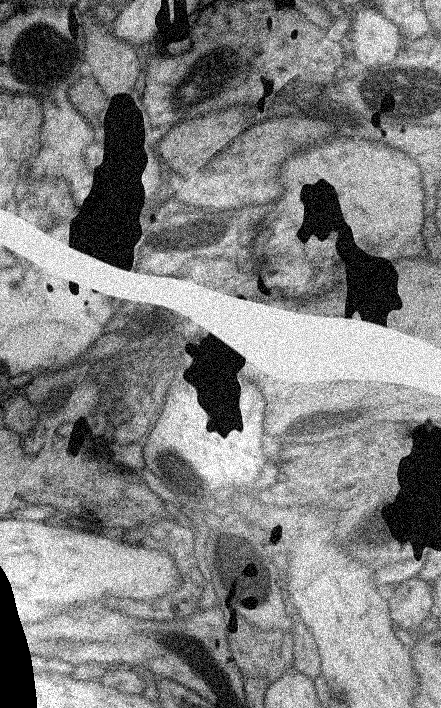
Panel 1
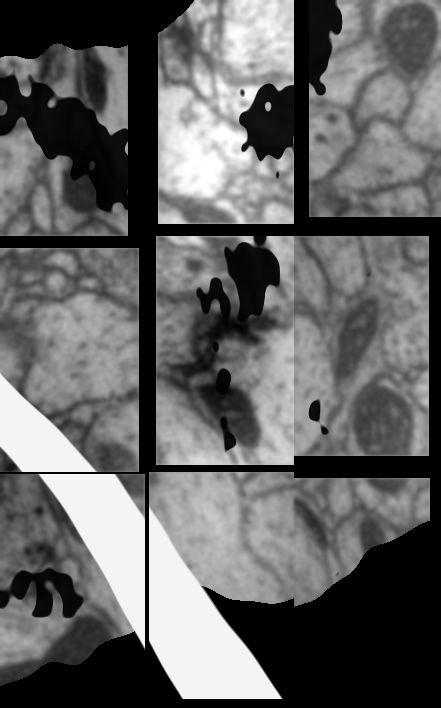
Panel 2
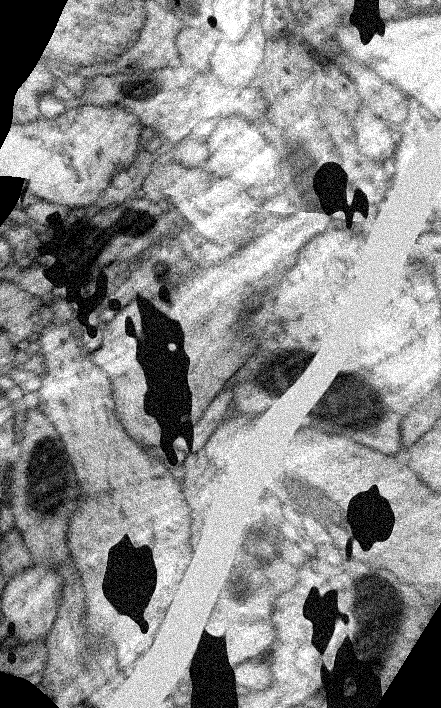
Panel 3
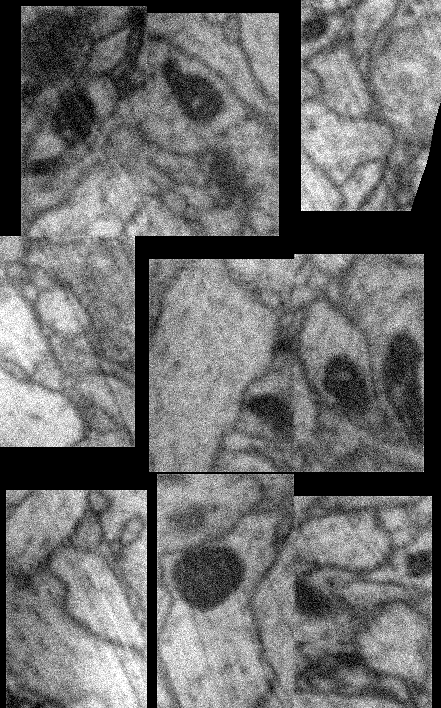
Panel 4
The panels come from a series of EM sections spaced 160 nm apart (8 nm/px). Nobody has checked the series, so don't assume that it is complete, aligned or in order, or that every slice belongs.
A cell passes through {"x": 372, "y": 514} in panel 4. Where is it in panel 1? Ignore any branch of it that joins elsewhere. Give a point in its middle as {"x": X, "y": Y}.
{"x": 194, "y": 148}

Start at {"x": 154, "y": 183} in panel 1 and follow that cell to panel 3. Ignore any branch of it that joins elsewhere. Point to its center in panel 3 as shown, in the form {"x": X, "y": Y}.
{"x": 237, "y": 65}

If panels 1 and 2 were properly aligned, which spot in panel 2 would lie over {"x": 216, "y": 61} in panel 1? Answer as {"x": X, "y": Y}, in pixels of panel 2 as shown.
{"x": 407, "y": 278}

